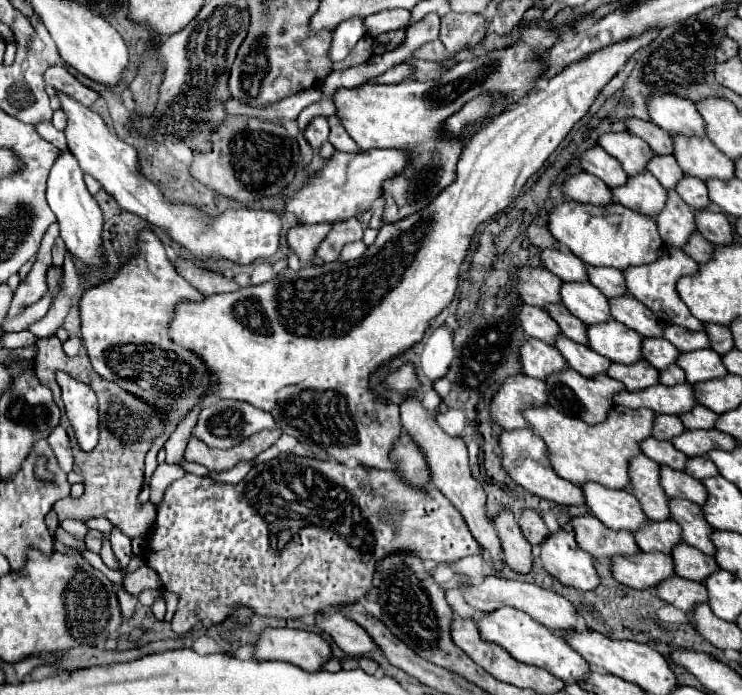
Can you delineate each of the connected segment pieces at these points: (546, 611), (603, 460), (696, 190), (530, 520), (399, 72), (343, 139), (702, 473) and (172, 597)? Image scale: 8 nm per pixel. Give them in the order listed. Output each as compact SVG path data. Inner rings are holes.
M487 577L481 585L461 585L465 601L475 607L481 613L493 613L501 607L515 607L525 613L529 613L533 619L541 621L545 627L557 631L557 633L569 633L569 631L581 631L585 629L583 623L577 621L577 609L561 595L555 591L531 585L531 583L521 583L521 581L509 581L503 577Z
M541 405L525 409L523 417L531 425L531 429L545 441L549 463L559 477L575 485L579 485L581 481L597 481L611 489L627 489L629 459L641 451L639 443L651 437L655 413L649 409L621 409L613 405L603 423L587 425L585 421L569 417L551 405Z
M685 175L685 177L677 183L675 191L681 195L681 199L683 199L687 205L691 205L691 207L695 207L695 209L701 209L701 207L709 207L709 205L711 205L711 203L709 203L709 197L707 197L705 183L703 183L701 179L697 179L697 177Z
M523 511L519 517L519 527L531 545L541 545L549 535L549 529L537 511Z
M395 65L395 67L391 67L389 71L385 71L383 75L379 75L379 77L375 77L375 79L369 79L369 83L399 83L399 81L403 81L407 75L411 73L411 67L409 65Z
M329 117L329 127L331 127L331 135L329 135L329 143L343 153L357 153L357 145L351 141L351 137L345 133L341 121L337 117Z
M689 457L685 463L685 473L695 479L705 479L705 477L715 477L717 469L707 457Z
M161 589L161 593L163 593L165 603L167 603L167 615L165 615L165 621L169 623L169 621L171 621L171 617L173 617L173 613L175 613L175 609L177 609L179 595L177 595L177 593L173 593L173 591L167 591L167 589Z

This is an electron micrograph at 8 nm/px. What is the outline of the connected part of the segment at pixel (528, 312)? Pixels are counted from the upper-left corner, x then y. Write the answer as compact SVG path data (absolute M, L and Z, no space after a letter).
M525 303L515 305L513 309L521 321L523 331L529 337L535 337L535 339L541 339L541 341L547 341L553 345L553 337L557 337L561 331L557 331L557 323L545 313L545 309L531 307Z

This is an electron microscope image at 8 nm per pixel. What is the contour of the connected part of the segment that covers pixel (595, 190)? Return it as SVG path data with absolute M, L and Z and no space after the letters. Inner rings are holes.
M577 173L577 175L569 175L563 183L561 183L561 191L579 203L593 203L593 205L609 205L613 203L613 199L609 197L609 187L589 175L589 173Z

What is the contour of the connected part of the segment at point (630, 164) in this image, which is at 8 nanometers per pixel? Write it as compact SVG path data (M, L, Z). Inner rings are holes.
M603 133L597 139L597 145L601 145L611 157L615 157L627 175L645 171L645 165L649 163L649 157L653 157L653 151L645 141L641 141L635 135L623 133Z

